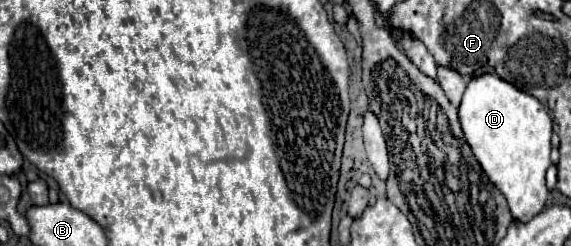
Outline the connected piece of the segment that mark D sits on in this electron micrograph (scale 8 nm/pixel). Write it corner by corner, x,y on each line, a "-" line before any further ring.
482,74
468,82
458,114
474,158
506,198
512,216
520,222
528,222
534,214
540,214
550,194
544,176
550,168
552,118
544,106
496,74

